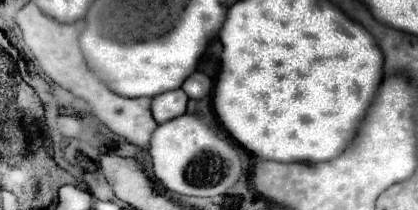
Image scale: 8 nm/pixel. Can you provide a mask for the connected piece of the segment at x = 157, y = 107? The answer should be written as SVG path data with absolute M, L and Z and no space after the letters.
M182 89L162 93L152 99L152 115L154 115L156 123L170 121L170 119L186 113L186 103L188 103L188 97L186 97L186 93L182 93Z

